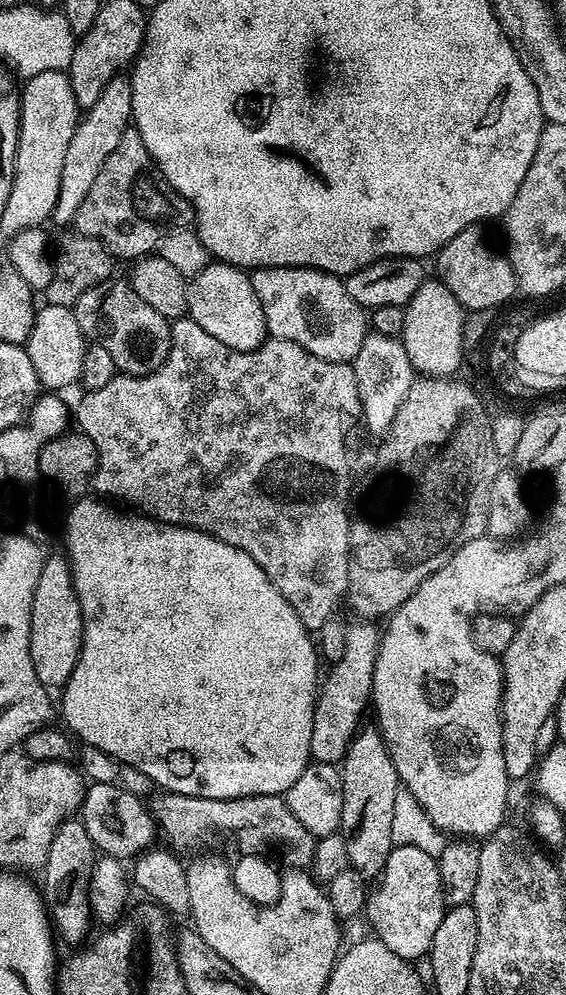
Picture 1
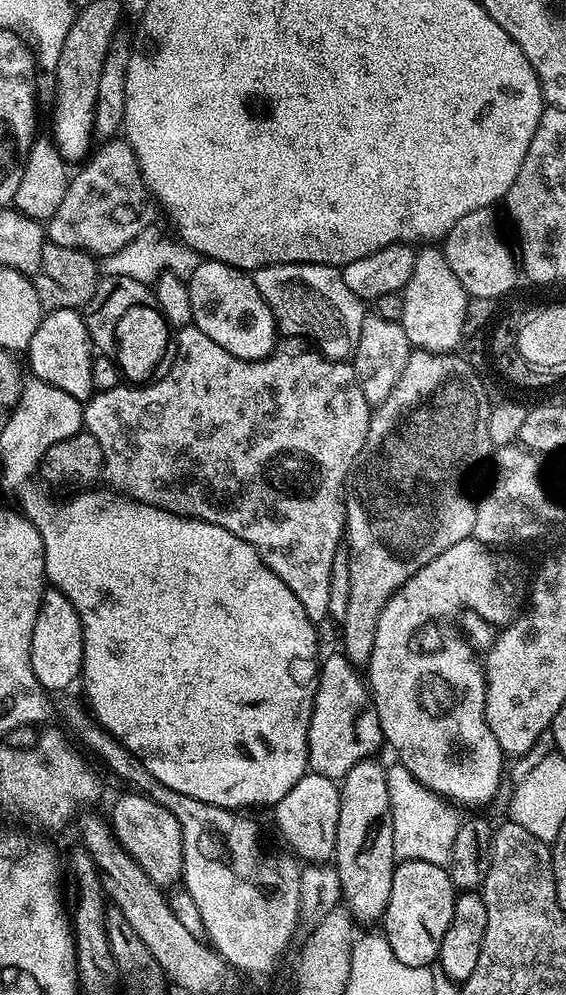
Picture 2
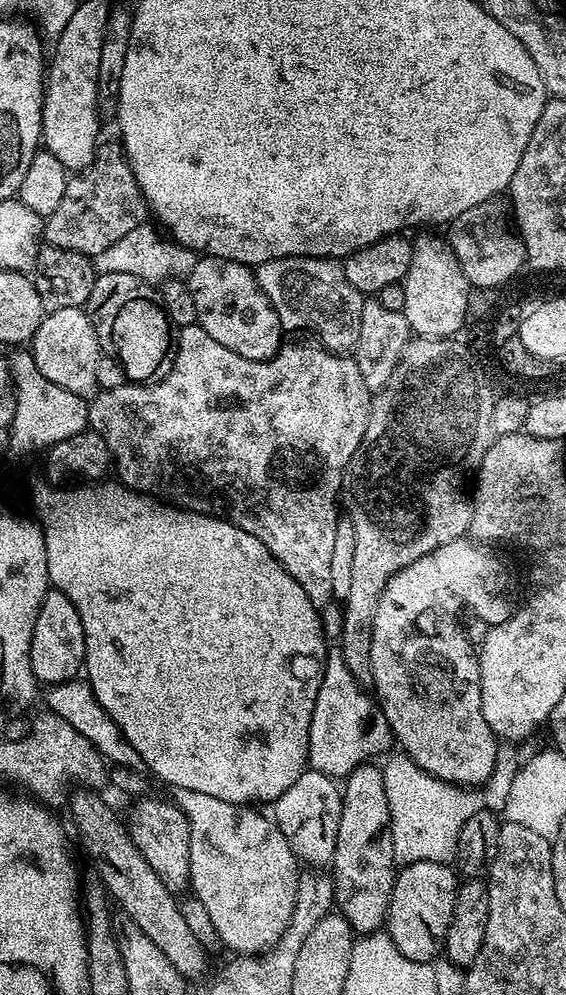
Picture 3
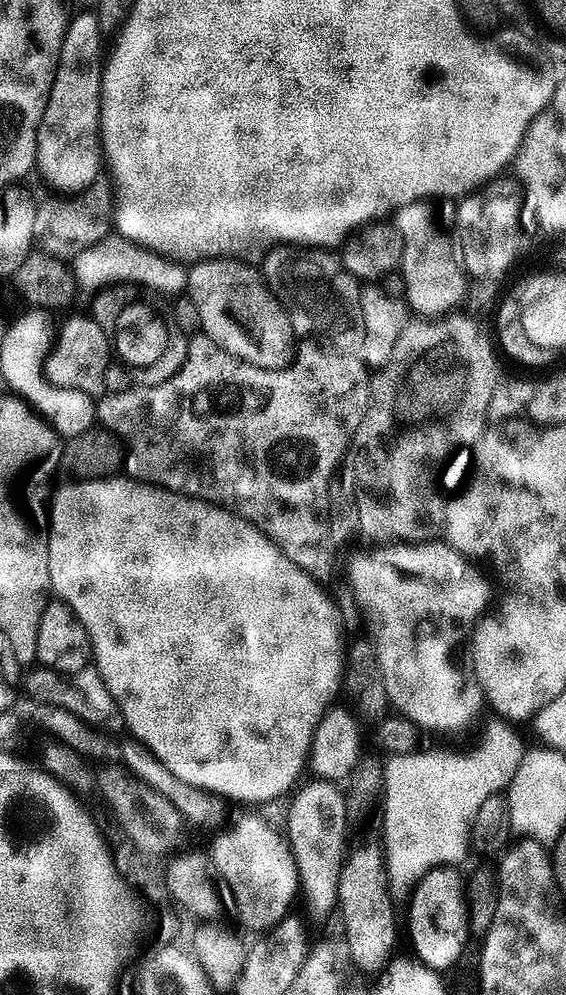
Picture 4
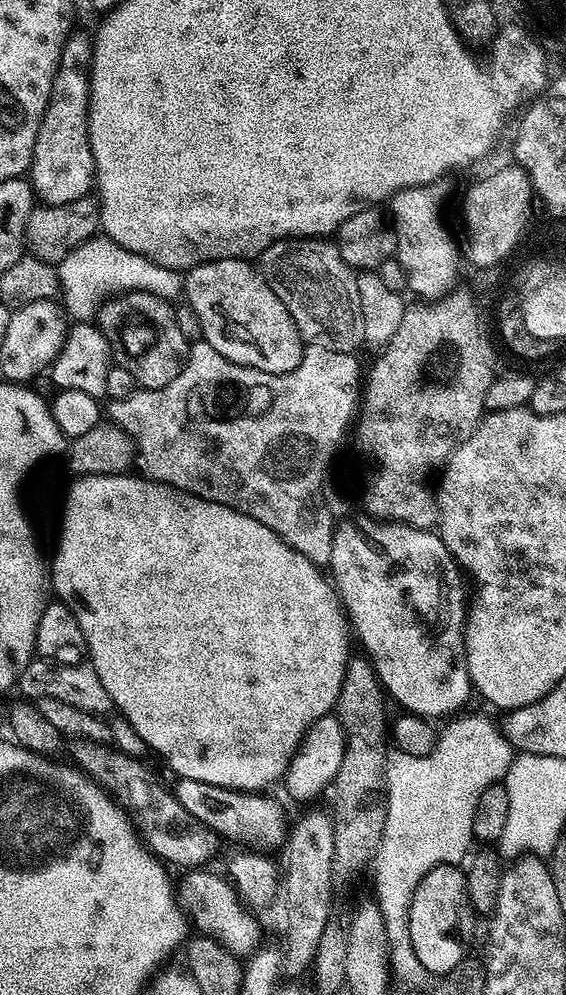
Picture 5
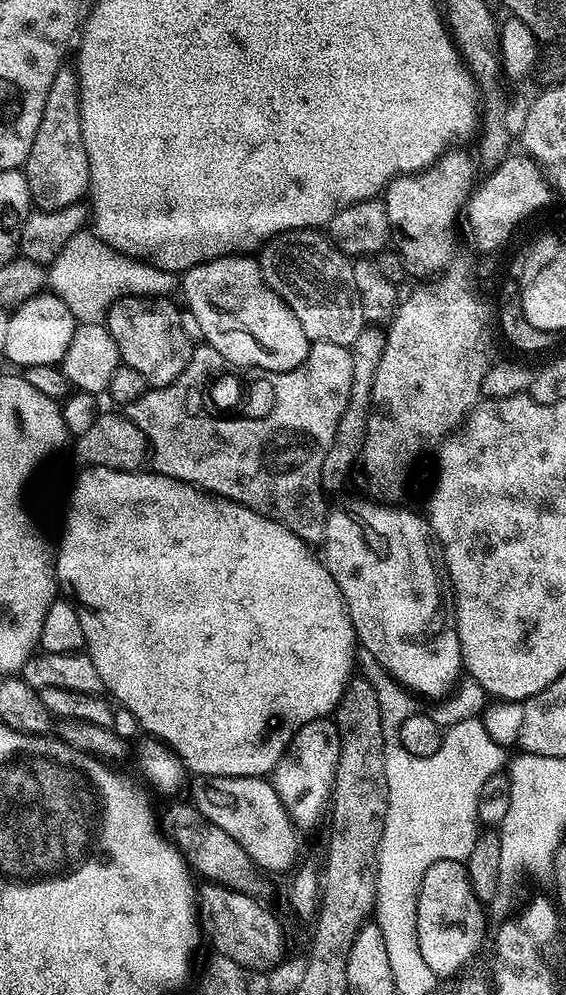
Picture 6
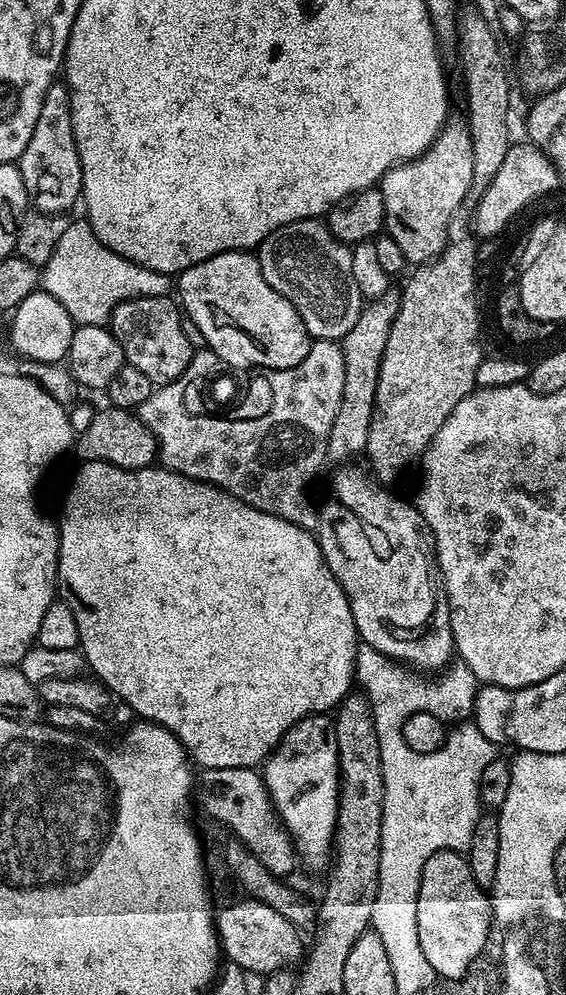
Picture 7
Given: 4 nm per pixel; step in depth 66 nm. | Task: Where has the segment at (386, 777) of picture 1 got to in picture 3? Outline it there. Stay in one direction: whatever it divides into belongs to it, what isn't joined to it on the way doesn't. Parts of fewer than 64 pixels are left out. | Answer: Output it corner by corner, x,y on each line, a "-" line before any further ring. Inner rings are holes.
372,762
362,764
346,777
345,784
348,785
343,785
342,788
336,849
330,861
330,872
335,881
335,907
339,915
344,916
350,922
353,930
360,934
375,933
387,921
388,904
392,900
392,887
398,871
384,773
374,765
375,763

